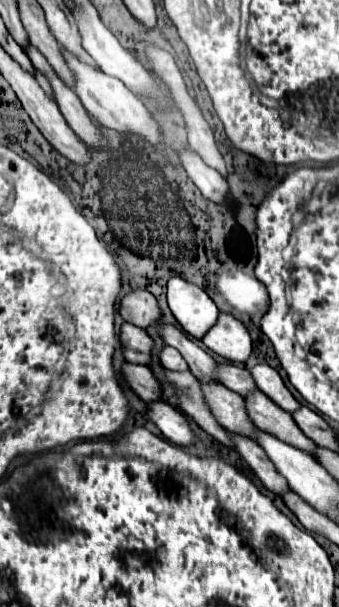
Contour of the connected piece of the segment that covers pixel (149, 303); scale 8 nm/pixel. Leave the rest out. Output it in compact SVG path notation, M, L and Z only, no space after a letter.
M137 289L123 297L121 317L135 327L149 329L161 321L161 309L157 305L157 299L149 291Z

